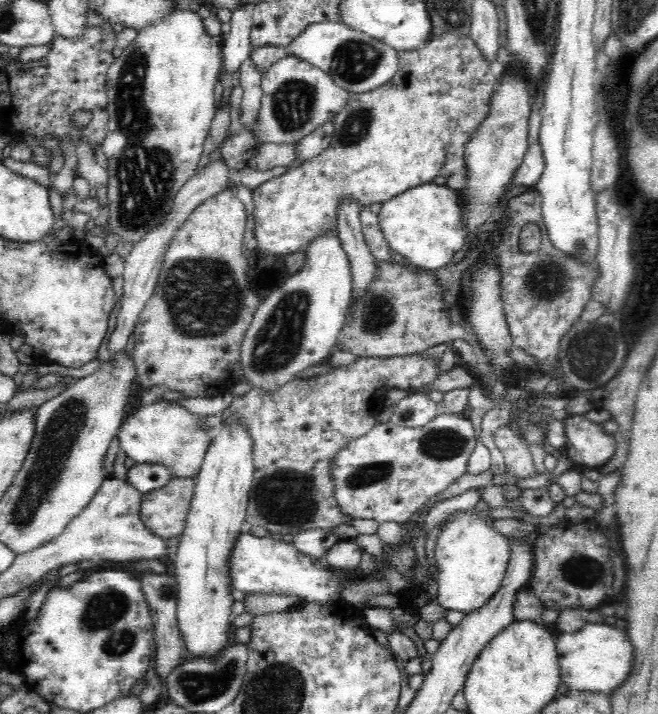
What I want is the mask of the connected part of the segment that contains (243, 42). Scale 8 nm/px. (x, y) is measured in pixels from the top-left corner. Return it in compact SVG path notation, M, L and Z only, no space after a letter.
M246 3L231 16L231 32L222 44L222 72L231 74L239 70L249 57L253 7Z

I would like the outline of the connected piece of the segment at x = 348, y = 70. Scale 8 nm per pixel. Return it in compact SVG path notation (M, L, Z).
M340 22L309 24L285 48L287 55L303 60L327 74L336 86L348 93L364 93L386 84L399 69L396 49L364 32L353 31Z

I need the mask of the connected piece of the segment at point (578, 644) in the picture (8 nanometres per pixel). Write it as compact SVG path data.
M586 623L574 633L561 633L555 640L561 680L570 689L609 695L632 668L632 646L622 630Z

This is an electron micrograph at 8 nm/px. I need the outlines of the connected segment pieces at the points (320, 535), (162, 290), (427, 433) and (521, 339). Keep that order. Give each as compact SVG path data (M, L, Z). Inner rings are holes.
M315 528L293 535L294 548L310 559L324 560L325 554L339 540L331 529Z
M226 189L222 192L217 192L214 196L208 197L202 204L191 212L191 215L185 220L185 224L176 232L171 244L165 252L163 265L157 278L155 291L152 293L150 300L145 304L145 307L140 312L136 321L134 334L134 348L132 349L132 360L136 363L136 381L140 384L141 390L159 386L166 390L176 390L182 393L184 398L196 398L201 396L204 398L214 398L220 396L224 392L231 391L235 384L238 384L243 379L243 371L241 368L241 340L244 338L244 333L248 325L252 322L254 313L260 304L258 296L248 290L246 286L246 260L242 258L242 244L246 228L246 210L242 202L234 195L231 189Z
M456 413L439 414L424 426L408 428L395 425L391 420L377 422L367 433L356 440L348 441L329 465L329 476L333 481L333 496L341 514L350 518L368 518L378 523L397 522L403 524L419 517L418 510L424 503L454 484L467 472L467 462L477 445L474 428L467 416Z
M536 190L512 197L506 208L510 213L507 220L510 227L494 254L500 265L500 299L503 300L512 346L524 349L530 356L559 370L556 360L560 339L579 320L584 306L591 300L594 285L599 280L599 267L596 261L576 260L550 242L542 220L541 202ZM528 223L538 225L542 232L542 243L533 253L520 251L518 245L520 233Z

